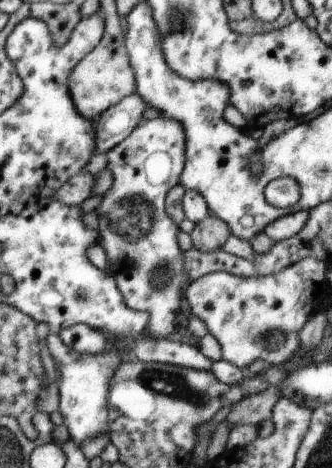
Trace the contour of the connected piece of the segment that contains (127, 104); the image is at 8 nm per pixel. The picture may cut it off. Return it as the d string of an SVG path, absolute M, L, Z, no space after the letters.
M138 92L122 99L94 121L96 129L96 153L106 154L122 143L144 120L148 105Z

